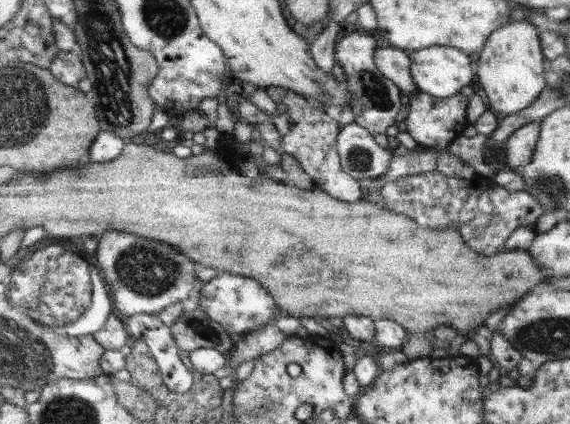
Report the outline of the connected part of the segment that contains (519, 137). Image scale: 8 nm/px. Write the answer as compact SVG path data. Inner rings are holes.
M542 121L524 124L506 141L508 163L514 169L529 165L539 142Z

